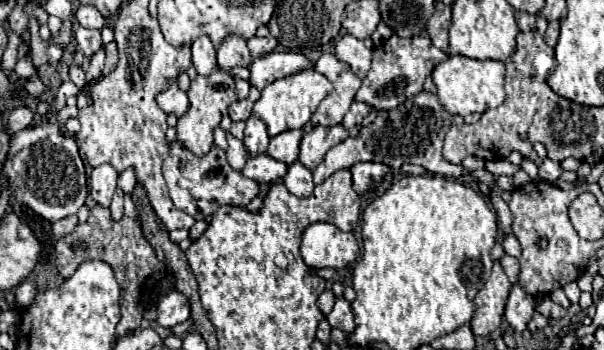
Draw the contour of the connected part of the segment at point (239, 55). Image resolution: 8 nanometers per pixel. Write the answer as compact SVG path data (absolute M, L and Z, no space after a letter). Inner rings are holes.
M228 37L218 49L218 67L222 71L232 71L234 67L248 67L252 61L250 51L246 47L246 41L242 37Z

